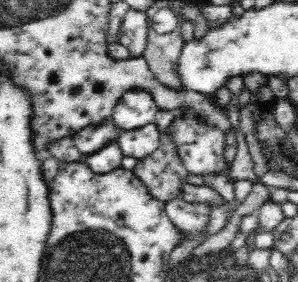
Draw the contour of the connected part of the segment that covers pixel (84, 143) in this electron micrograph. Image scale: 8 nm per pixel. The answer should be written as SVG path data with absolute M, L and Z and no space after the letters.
M109 116L103 122L97 122L97 124L78 130L72 137L77 149L83 155L89 156L105 148L109 141L116 141L122 132L123 130L116 126L112 117Z

